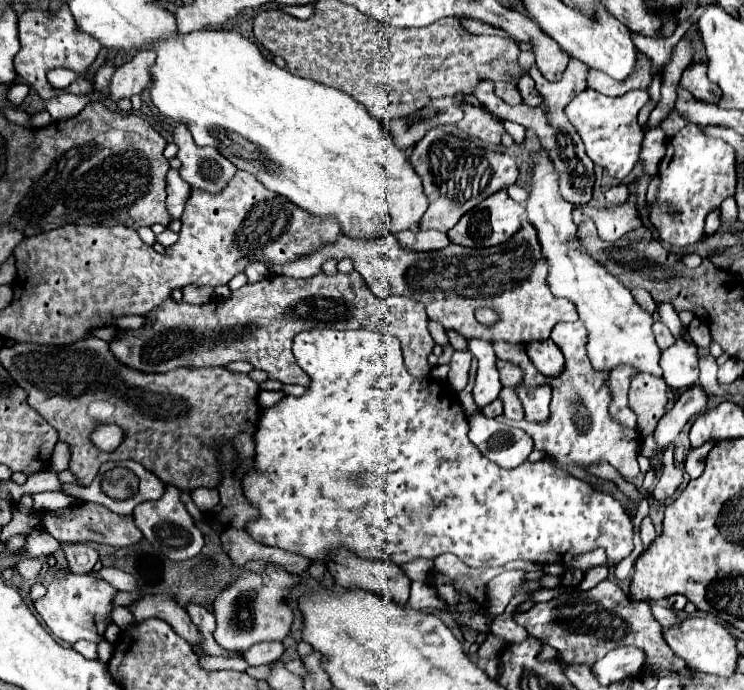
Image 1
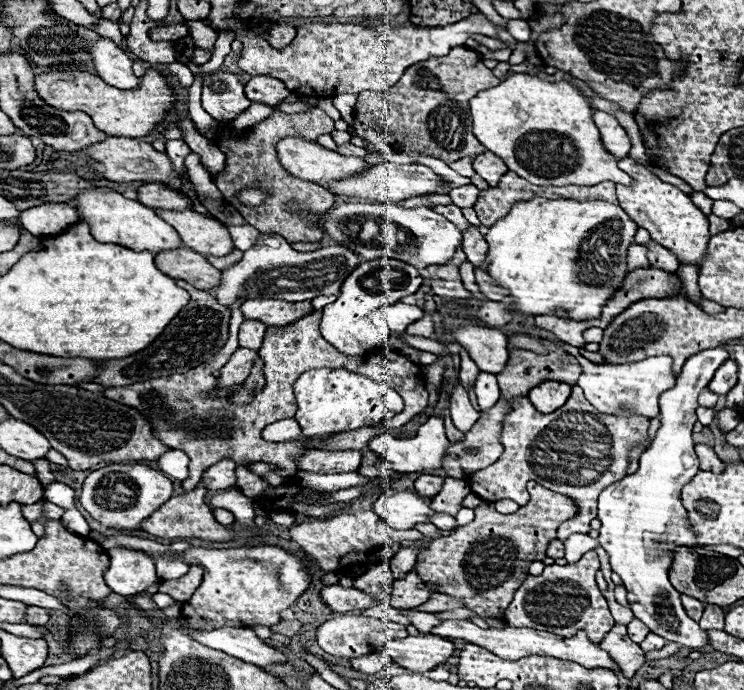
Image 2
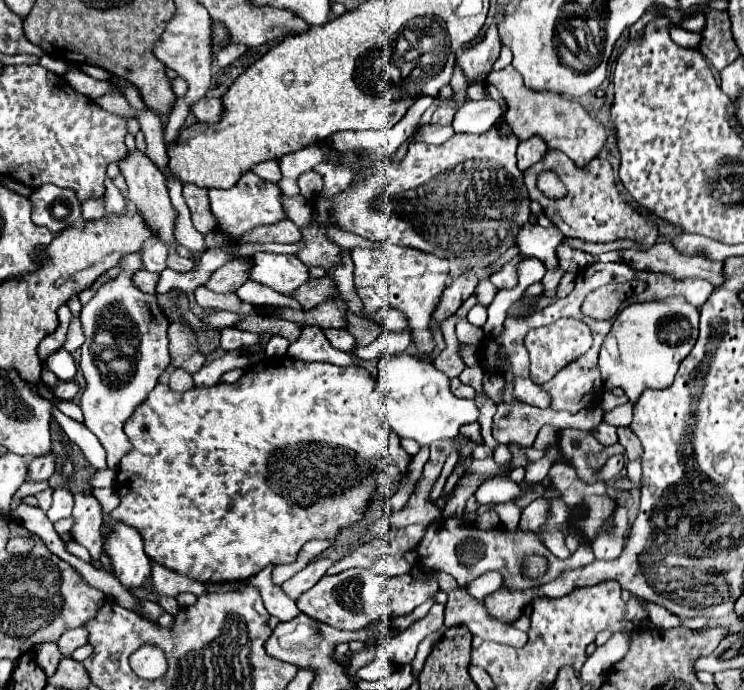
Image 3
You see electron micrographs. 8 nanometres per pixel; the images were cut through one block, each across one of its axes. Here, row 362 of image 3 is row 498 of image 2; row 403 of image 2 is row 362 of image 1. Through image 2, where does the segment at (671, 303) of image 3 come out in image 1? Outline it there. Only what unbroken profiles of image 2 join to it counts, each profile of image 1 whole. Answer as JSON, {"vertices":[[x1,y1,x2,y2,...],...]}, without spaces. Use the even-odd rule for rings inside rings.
{"vertices":[[676,340,674,346,666,348,660,358,664,380,672,390,684,390,698,382,698,350,694,344]]}

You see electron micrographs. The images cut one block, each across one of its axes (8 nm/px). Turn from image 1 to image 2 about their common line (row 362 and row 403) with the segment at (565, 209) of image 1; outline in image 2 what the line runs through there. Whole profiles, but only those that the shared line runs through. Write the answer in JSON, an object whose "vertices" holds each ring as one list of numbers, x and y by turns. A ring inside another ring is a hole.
{"vertices":[[578,356,578,362,584,372,576,384,584,390,588,402,602,412,626,410,630,414,656,418,660,414,660,406,658,406,660,394,676,386,676,374,672,372,670,356,650,356,638,362,626,362,626,364,592,364,586,358]]}

